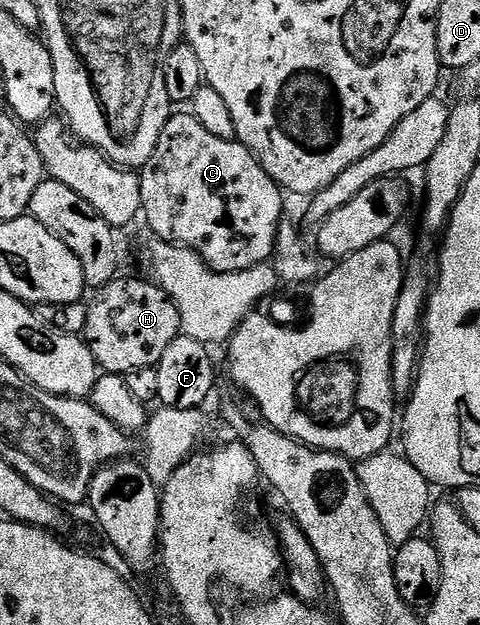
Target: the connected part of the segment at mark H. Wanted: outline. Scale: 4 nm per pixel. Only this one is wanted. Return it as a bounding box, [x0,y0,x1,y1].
[83,275,181,375]

